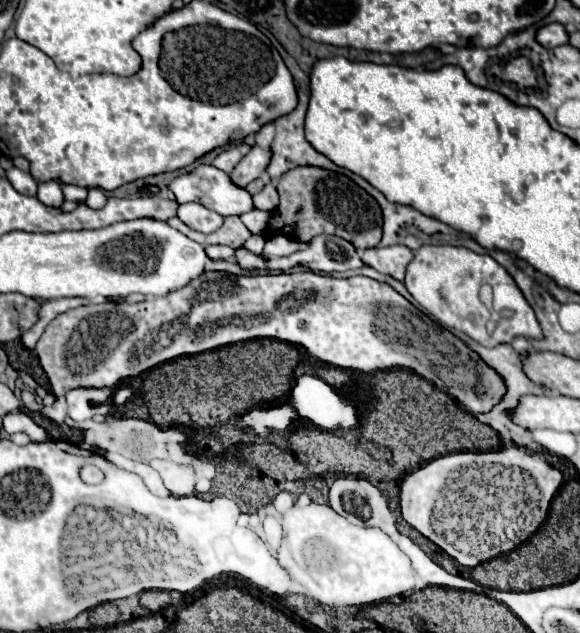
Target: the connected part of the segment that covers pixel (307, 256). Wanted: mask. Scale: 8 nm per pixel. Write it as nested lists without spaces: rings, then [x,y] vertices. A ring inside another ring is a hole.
[[[330,235],[314,237],[308,249],[298,251],[290,257],[264,261],[262,257],[258,257],[246,249],[240,249],[240,251],[236,251],[236,259],[238,259],[240,267],[244,267],[244,269],[274,269],[274,271],[288,271],[294,265],[304,265],[312,271],[324,271],[324,273],[364,267],[364,261],[360,261],[358,251],[354,249],[352,243],[348,243],[340,237],[330,237]]]

